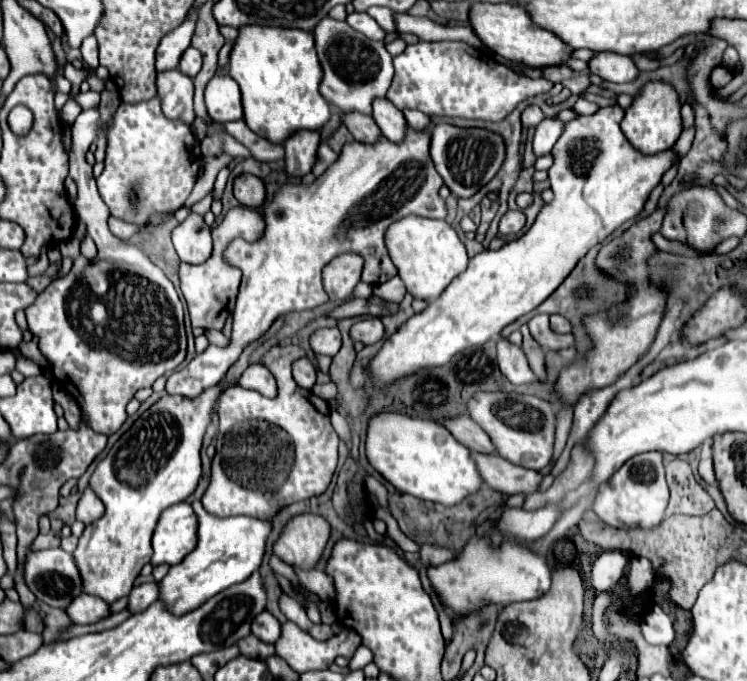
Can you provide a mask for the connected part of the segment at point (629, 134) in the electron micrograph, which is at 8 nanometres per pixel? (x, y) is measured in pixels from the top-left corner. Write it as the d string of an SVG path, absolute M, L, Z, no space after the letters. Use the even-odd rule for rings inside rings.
M646 83L640 95L634 97L632 105L626 109L626 115L622 119L622 133L642 155L656 155L670 149L682 133L680 101L676 91L664 83Z

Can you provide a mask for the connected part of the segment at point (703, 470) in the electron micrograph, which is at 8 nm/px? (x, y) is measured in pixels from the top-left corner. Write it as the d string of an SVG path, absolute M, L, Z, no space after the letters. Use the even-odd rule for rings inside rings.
M708 445L702 447L702 459L700 459L700 467L698 467L702 479L706 483L710 483L714 479L714 463L712 463L712 449Z

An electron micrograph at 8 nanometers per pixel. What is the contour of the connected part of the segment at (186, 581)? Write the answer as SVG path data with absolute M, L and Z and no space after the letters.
M201 501L192 503L194 513L198 515L198 543L192 553L188 553L182 563L170 567L168 575L158 583L160 599L166 601L170 611L176 615L188 613L200 607L204 601L216 593L242 583L248 579L262 563L266 553L266 541L272 533L274 519L256 519L256 517L216 517L202 507Z

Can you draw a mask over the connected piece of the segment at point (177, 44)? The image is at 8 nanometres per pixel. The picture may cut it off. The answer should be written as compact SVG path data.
M198 9L190 11L186 21L176 29L170 31L168 35L162 37L158 51L156 51L156 69L166 71L166 69L176 69L182 53L190 47L190 39L194 35L194 27L198 21Z

